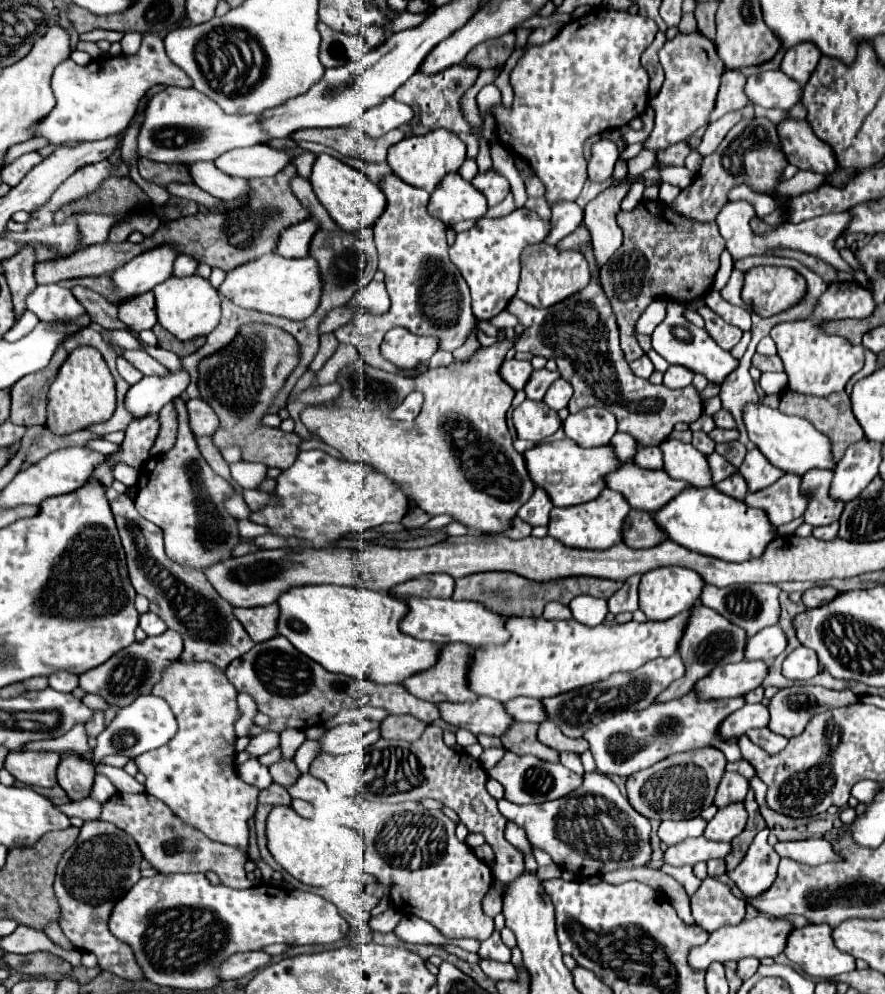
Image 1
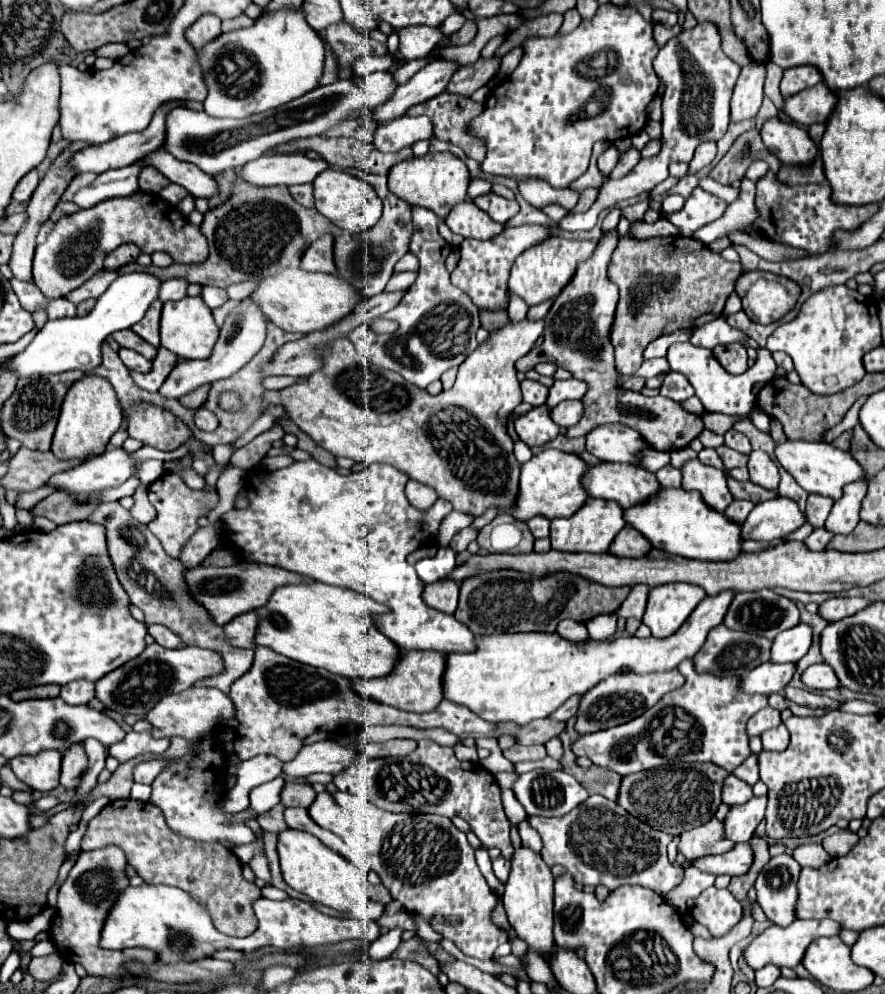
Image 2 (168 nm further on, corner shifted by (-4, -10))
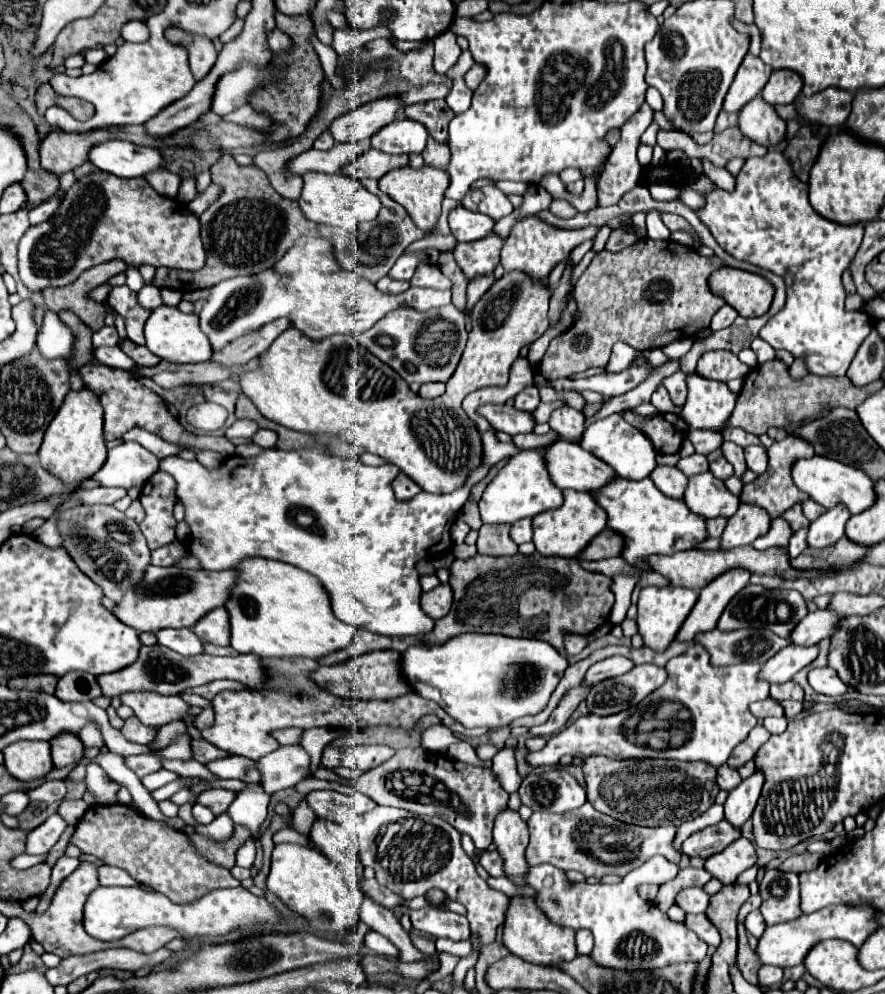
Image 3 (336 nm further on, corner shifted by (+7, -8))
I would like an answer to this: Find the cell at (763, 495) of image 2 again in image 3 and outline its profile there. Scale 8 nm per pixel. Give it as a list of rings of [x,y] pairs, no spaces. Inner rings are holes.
[[[789,433],[783,441],[775,441],[771,445],[771,461],[769,467],[763,475],[759,475],[753,483],[743,485],[743,491],[739,495],[741,503],[753,503],[759,505],[763,509],[767,509],[767,513],[771,517],[779,517],[785,509],[793,507],[795,503],[803,503],[807,499],[807,495],[803,491],[799,491],[791,479],[791,463],[799,457],[811,457],[815,451],[809,443],[805,443],[805,439],[799,439],[795,433]]]

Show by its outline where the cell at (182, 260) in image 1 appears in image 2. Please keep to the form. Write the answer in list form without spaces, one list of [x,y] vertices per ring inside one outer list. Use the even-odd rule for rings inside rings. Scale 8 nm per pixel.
[[[170,279],[170,281],[164,281],[162,287],[160,287],[160,293],[158,293],[158,299],[162,303],[166,301],[178,301],[186,295],[186,287],[188,283],[184,279]]]

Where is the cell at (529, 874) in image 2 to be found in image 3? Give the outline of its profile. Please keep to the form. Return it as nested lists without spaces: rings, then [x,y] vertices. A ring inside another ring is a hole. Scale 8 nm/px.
[[[505,809],[495,819],[493,841],[497,845],[499,855],[503,857],[503,873],[517,887],[527,887],[527,871],[529,863],[525,859],[525,849],[529,843],[527,823],[521,821],[519,813]]]

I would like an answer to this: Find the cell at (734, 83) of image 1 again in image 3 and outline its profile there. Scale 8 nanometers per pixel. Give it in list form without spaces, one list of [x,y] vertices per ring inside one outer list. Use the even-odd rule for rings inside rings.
[[[745,55],[743,63],[735,75],[735,81],[729,87],[723,109],[729,113],[739,113],[741,107],[745,107],[765,87],[771,71],[773,69],[769,65],[765,65],[759,57]]]

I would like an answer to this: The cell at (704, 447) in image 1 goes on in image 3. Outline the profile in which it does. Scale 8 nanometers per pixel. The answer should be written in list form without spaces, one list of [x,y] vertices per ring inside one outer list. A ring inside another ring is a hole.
[[[693,453],[689,457],[681,457],[679,463],[677,463],[677,469],[681,469],[685,475],[695,475],[695,473],[709,471],[709,463],[707,463],[705,455]]]

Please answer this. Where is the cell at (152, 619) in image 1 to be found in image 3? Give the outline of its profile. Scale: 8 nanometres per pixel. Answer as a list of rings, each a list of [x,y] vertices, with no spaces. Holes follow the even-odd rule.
[[[161,629],[155,633],[159,645],[169,647],[181,655],[197,655],[203,651],[201,639],[191,629]]]

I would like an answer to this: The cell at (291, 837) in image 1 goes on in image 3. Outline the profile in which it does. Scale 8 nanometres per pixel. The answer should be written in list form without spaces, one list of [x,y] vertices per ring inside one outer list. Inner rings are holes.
[[[293,843],[275,845],[271,873],[267,877],[267,889],[279,895],[289,909],[307,917],[309,923],[319,931],[343,933],[347,929],[355,929],[359,921],[359,907],[363,895],[357,895],[357,899],[349,897],[343,877],[339,877],[335,865],[315,849]]]

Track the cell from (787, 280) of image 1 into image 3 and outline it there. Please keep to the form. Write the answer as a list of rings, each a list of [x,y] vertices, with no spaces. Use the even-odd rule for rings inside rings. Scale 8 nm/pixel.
[[[721,267],[709,277],[709,287],[723,297],[741,317],[765,315],[771,307],[775,289],[757,273]]]

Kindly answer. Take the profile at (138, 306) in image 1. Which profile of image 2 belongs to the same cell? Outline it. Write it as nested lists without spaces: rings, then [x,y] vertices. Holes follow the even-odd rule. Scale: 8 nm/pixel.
[[[156,299],[150,309],[146,311],[144,319],[132,327],[132,331],[136,335],[140,335],[144,341],[148,341],[154,347],[160,347],[160,337],[158,337],[158,329],[160,329],[160,313],[162,313],[162,303]]]

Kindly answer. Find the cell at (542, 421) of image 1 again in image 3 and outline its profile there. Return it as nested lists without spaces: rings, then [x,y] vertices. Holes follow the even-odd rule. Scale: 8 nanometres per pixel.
[[[483,405],[479,409],[483,417],[495,427],[497,431],[509,433],[509,435],[519,435],[519,433],[531,433],[535,429],[535,417],[527,415],[511,405]]]

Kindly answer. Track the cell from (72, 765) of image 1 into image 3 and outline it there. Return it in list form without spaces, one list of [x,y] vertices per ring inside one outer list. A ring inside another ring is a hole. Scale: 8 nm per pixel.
[[[71,733],[57,735],[55,739],[49,741],[49,745],[51,745],[51,759],[57,769],[77,765],[77,761],[81,761],[83,749],[85,749],[81,739]]]

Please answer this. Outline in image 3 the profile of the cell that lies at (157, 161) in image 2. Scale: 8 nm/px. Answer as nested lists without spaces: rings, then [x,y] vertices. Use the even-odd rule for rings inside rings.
[[[105,141],[89,151],[89,161],[101,171],[117,177],[135,179],[163,169],[163,155],[157,147],[137,147],[129,141]]]

